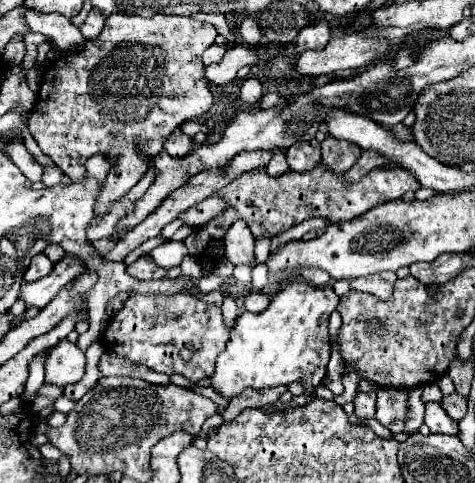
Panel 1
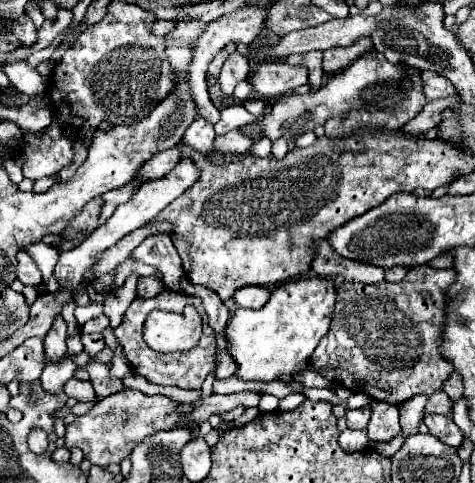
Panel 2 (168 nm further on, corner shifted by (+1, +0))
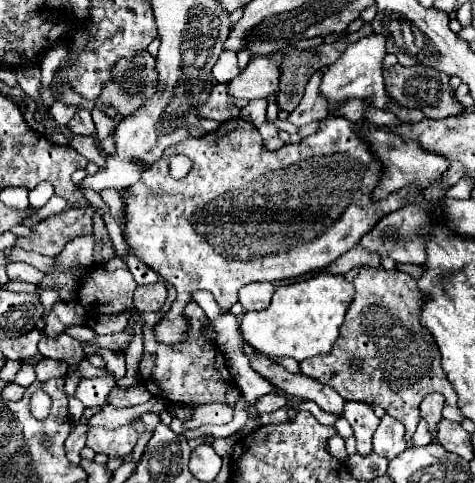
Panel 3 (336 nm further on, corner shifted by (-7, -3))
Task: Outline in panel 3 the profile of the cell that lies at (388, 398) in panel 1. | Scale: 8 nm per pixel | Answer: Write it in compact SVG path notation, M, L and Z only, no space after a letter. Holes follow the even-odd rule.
M388 413L382 417L376 433L374 433L374 451L386 459L396 457L398 453L402 453L408 443L406 443L406 427L400 425L402 421L398 421L396 417L390 417Z

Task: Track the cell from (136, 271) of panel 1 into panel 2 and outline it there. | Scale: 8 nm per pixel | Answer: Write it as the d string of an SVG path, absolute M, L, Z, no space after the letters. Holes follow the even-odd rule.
M140 276L138 278L138 286L136 286L136 294L140 298L154 298L156 294L162 292L162 280L156 278L156 276Z

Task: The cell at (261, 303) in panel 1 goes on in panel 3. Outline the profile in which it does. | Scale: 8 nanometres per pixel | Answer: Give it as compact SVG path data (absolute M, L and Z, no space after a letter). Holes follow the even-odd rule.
M250 283L240 289L240 303L246 311L262 311L270 305L274 293L272 283Z

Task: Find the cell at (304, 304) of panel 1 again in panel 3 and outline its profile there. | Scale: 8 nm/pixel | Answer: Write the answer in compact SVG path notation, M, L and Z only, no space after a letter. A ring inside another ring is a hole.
M318 273L306 281L280 285L274 291L274 299L268 309L244 313L240 331L256 351L268 357L292 357L296 361L304 361L308 357L332 351L344 313L352 299L354 283L348 283L342 275L336 277L330 273Z

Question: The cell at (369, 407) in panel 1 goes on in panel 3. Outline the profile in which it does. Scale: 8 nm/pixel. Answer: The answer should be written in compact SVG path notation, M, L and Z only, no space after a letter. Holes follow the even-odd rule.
M348 401L344 405L344 417L354 429L354 437L358 443L358 453L368 455L372 451L372 435L376 431L376 425L380 419L374 415L368 403L358 403L358 401Z

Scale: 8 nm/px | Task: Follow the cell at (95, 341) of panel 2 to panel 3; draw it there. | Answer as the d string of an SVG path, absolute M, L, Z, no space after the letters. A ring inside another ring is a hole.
M72 327L72 329L68 331L68 335L72 335L72 337L78 339L78 341L92 341L92 339L96 337L96 333L94 333L90 327Z

